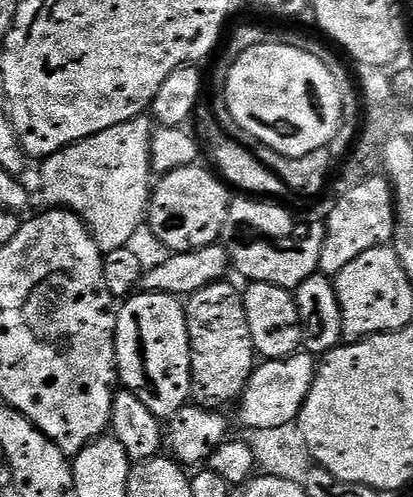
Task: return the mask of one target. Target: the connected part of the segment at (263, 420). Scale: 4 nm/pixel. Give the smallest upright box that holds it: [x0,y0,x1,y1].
[239,351,317,431]

